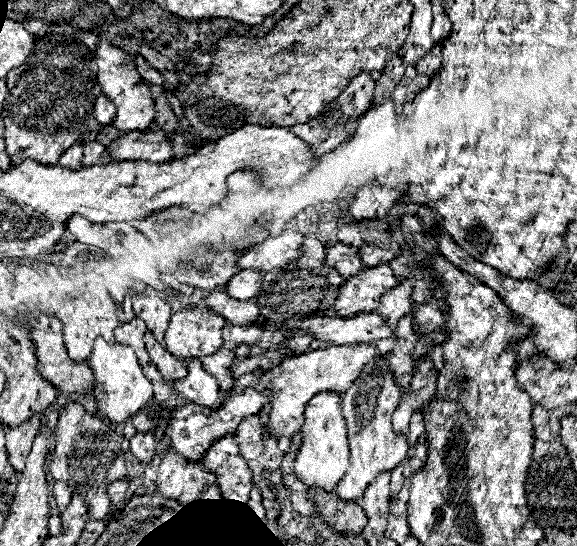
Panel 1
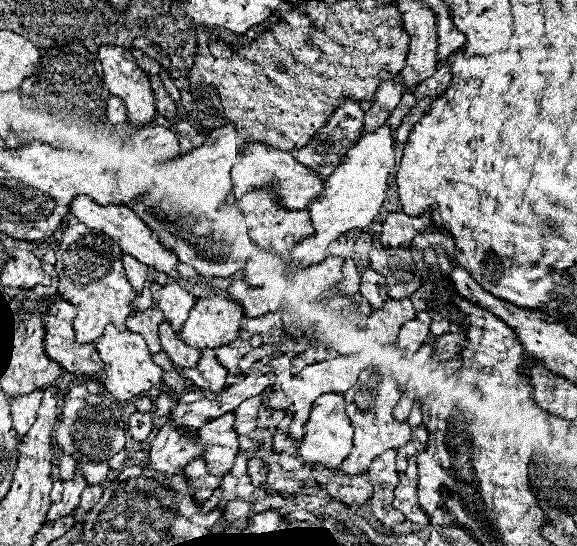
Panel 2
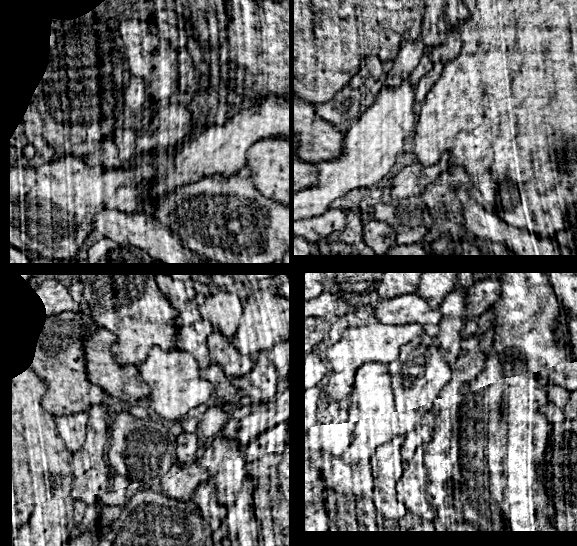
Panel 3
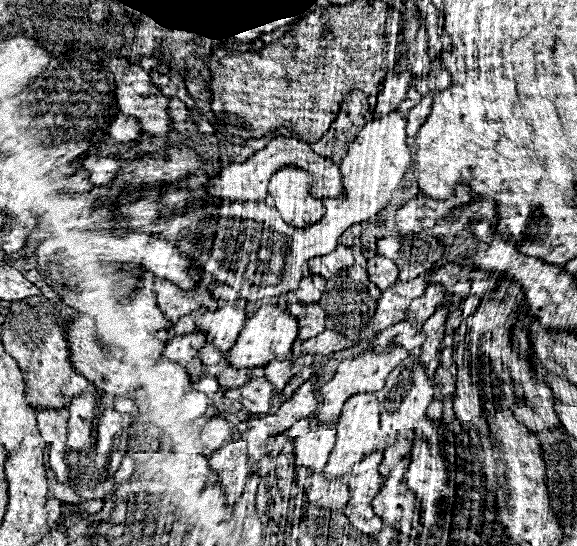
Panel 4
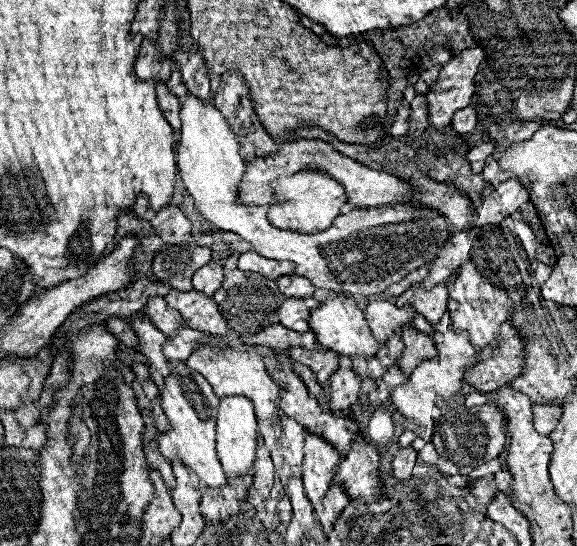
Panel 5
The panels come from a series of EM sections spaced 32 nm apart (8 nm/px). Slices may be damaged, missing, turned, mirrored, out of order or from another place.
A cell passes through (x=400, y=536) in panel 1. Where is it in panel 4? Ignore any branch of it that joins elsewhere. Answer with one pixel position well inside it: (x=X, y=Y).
(x=395, y=505)

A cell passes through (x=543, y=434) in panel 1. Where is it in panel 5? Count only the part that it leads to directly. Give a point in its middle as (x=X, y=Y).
(x=27, y=416)

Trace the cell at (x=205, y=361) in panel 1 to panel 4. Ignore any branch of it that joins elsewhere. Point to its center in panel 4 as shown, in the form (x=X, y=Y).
(x=278, y=374)

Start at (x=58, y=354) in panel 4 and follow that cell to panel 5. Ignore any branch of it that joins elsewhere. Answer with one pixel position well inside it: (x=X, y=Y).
(x=555, y=344)

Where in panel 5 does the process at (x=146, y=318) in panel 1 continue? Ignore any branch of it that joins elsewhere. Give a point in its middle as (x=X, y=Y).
(x=384, y=317)

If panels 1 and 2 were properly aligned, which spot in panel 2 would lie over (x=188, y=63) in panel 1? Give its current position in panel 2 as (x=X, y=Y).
(x=179, y=48)

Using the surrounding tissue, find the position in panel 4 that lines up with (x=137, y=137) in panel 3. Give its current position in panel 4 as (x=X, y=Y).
(x=124, y=166)

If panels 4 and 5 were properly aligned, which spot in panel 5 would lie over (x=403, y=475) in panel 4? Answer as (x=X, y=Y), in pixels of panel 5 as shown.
(x=155, y=491)

